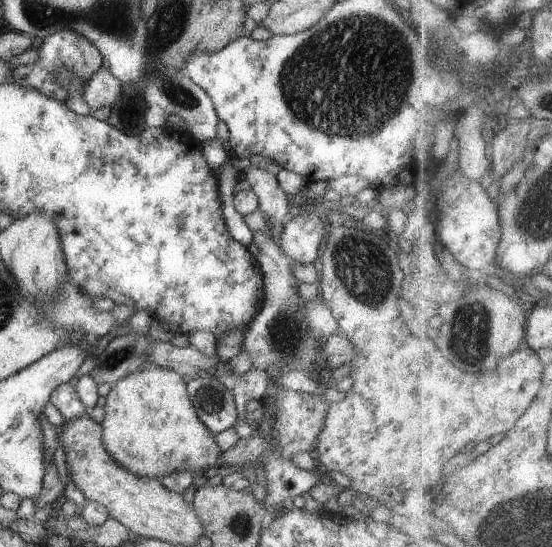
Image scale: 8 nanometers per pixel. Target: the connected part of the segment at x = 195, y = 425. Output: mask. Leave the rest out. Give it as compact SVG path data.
M152 363L150 368L148 366L144 366L144 368L141 368L131 375L117 380L115 383L111 384L111 391L106 396L104 410L105 415L100 422L103 430L102 436L104 448L106 449L106 452L108 452L108 454L110 454L110 456L122 468L129 470L135 475L140 475L141 477L150 477L151 479L162 479L164 476L178 471L190 471L191 473L200 471L206 472L209 468L212 468L216 462L218 462L218 458L222 450L220 449L220 446L216 445L216 442L214 441L215 435L211 430L208 430L206 426L204 426L204 423L198 418L195 408L192 406L192 401L190 400L187 391L187 382L184 381L184 377L181 374L174 372L173 370L165 369Z

